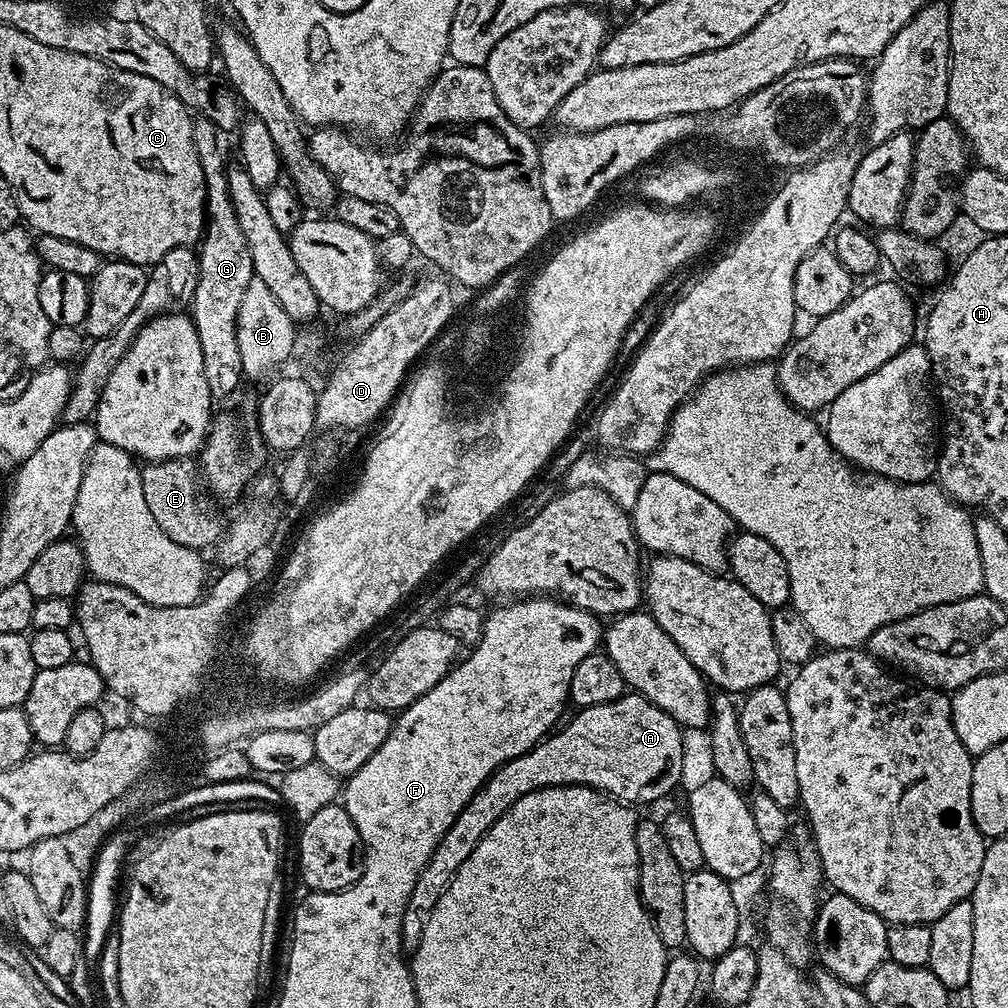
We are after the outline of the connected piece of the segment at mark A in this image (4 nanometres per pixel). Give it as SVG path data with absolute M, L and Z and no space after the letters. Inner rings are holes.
M629 691L614 702L581 708L575 714L577 716L568 725L565 723L526 754L497 768L490 779L472 795L470 802L466 802L458 818L454 818L450 830L442 834L438 846L434 846L434 854L430 854L430 862L422 866L418 874L418 882L414 882L414 890L410 890L410 898L402 914L400 942L405 953L415 953L422 938L422 930L430 918L430 910L434 910L438 898L442 898L446 886L454 878L462 862L466 862L466 858L474 854L474 846L478 846L478 842L487 834L490 826L494 826L494 822L498 822L498 818L502 818L502 814L509 812L526 794L549 786L583 786L595 788L596 791L603 792L604 795L629 806L637 806L636 804L652 804L655 800L662 799L667 792L675 790L676 783L684 772L686 758L682 754L681 726L674 718L670 718L670 714L666 714L666 710L658 710L658 706L651 704L639 692Z

